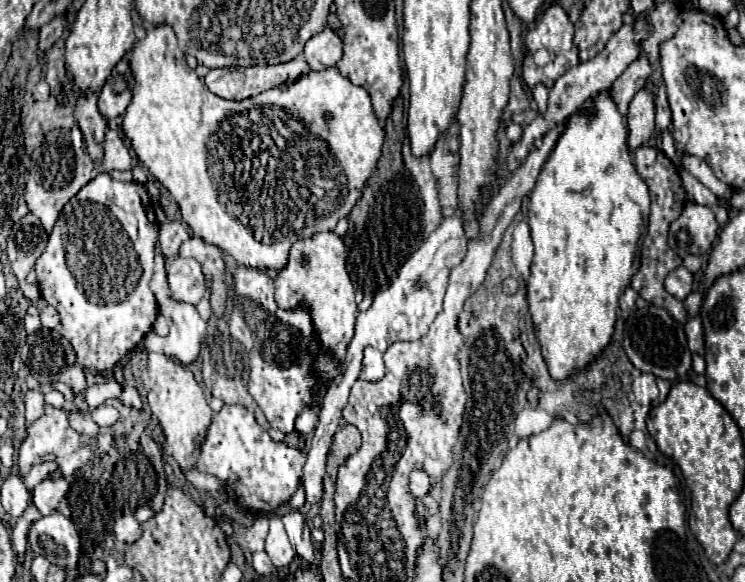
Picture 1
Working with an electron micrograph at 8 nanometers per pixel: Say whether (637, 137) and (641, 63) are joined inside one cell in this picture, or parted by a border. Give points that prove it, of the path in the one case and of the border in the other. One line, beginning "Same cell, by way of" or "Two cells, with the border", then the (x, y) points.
Two cells, with the border (626, 115), (632, 98), (634, 98), (634, 96), (640, 90), (642, 90), (642, 88), (649, 86)

